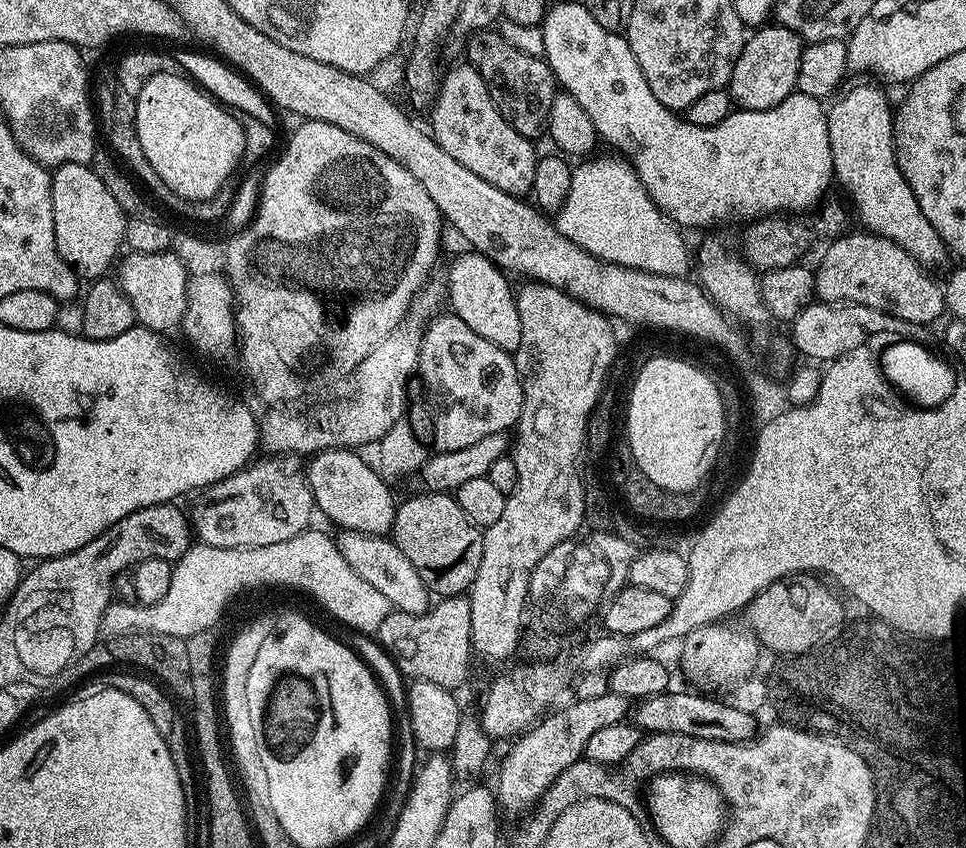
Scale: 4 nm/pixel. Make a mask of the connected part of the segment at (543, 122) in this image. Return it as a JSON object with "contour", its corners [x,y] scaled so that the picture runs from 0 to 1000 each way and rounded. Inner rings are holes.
{"contour":[[[504,35],[486,44],[482,71],[495,83],[495,87],[499,87],[499,97],[503,97],[511,125],[516,125],[520,139],[524,139],[536,158],[555,163],[558,156],[560,159],[566,152],[569,120],[573,120],[578,107],[576,90],[566,70],[540,64],[517,37]]]}

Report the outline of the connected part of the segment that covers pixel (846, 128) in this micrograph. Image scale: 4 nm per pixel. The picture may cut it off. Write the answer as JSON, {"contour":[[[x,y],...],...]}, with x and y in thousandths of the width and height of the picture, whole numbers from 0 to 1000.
{"contour":[[[886,99],[874,110],[871,107],[860,119],[861,127],[859,123],[856,129],[864,216],[874,221],[877,239],[886,244],[889,268],[893,272],[934,290],[955,315],[969,318],[977,305],[982,305],[982,294],[967,267],[963,267],[959,252],[954,252],[938,210],[928,195],[925,127],[919,124],[914,106],[906,104],[911,101],[903,99]]]}

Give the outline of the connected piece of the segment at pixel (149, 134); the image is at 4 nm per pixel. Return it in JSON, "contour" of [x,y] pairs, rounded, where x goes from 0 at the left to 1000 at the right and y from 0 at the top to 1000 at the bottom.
{"contour":[[[169,85],[140,114],[142,125],[143,165],[147,170],[152,190],[168,212],[188,235],[211,236],[227,226],[235,211],[242,208],[243,198],[249,197],[252,186],[252,151],[239,137],[235,126],[229,125],[214,108],[208,106],[198,93],[182,85]]]}

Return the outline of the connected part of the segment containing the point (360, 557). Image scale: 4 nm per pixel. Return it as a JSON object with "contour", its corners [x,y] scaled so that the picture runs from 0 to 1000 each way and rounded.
{"contour":[[[352,625],[347,629],[346,636],[354,658],[362,663],[362,672],[366,672],[371,682],[383,686],[387,696],[392,696],[409,721],[420,724],[437,724],[443,721],[445,699],[441,686],[433,682],[433,672],[429,672],[429,663],[424,663],[424,658],[420,658],[420,653],[416,653],[416,649],[412,649],[412,644],[401,631],[384,632],[374,627]]]}

